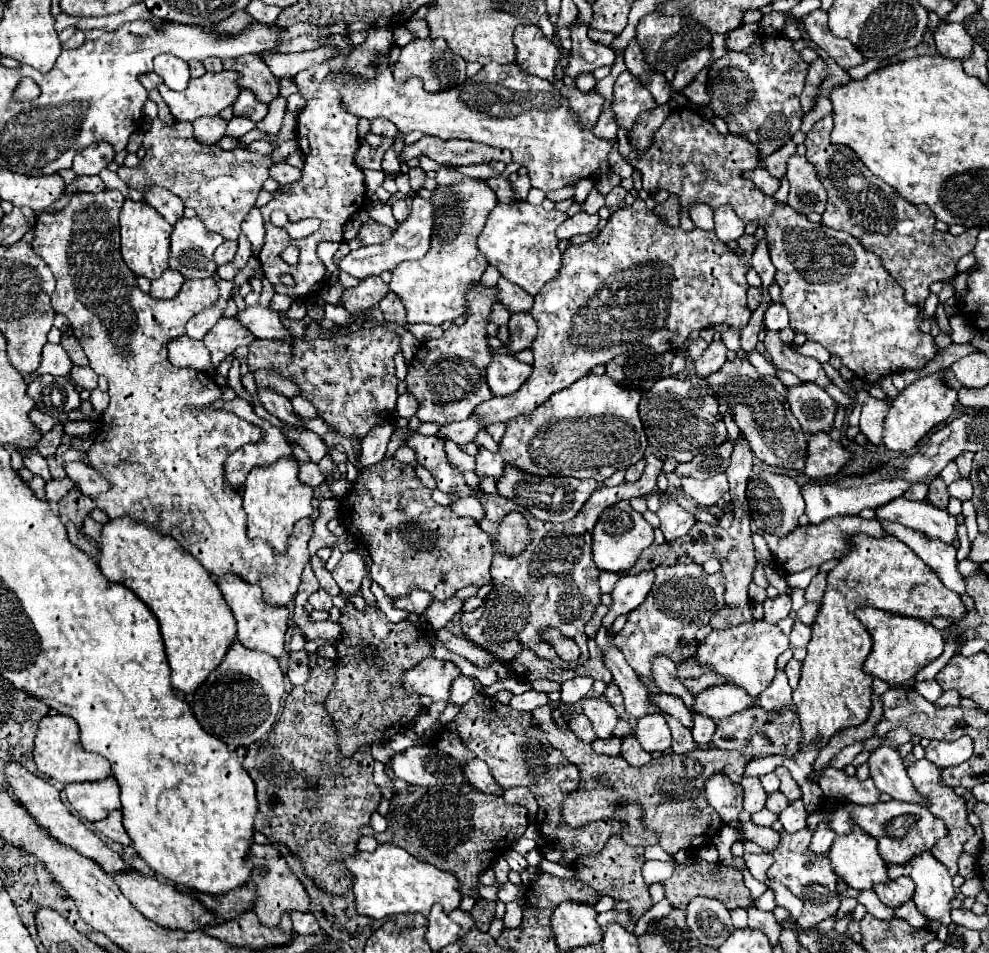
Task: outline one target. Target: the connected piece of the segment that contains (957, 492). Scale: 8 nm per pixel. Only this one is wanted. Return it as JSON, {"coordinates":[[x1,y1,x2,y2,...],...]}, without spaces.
{"coordinates":[[957,480,957,482,949,484,949,494,959,500,971,500,971,496,973,496,971,480]]}

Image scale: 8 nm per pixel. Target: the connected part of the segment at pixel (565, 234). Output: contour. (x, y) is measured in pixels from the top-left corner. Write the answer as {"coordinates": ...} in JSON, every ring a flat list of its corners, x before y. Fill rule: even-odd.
{"coordinates":[[579,212,579,214,575,214,573,218,565,220,565,222,557,228,557,238,559,238,559,240,569,240,569,238,573,238,573,236,577,236,577,234,591,234,591,232,595,230,597,222,599,222,599,216,597,216,597,214,591,216,591,214]]}

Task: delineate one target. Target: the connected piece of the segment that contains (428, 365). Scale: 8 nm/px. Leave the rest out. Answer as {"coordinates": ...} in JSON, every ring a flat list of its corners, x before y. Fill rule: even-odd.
{"coordinates":[[475,284,469,290,469,308,465,312,467,322,463,326,451,326,445,330,443,338,427,340,419,344,419,350,407,372,407,392,413,394,419,402,417,418,421,422,437,422,441,426,451,422,467,420,473,408,485,400,491,400,491,392,485,380,485,368,493,358,487,346,487,316,491,306,497,302,495,288,485,288]]}

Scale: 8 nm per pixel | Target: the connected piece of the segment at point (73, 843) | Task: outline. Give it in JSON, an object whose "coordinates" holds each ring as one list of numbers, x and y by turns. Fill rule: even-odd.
{"coordinates":[[11,762,9,766,7,766,7,776,9,776,9,784,11,784,11,788,13,788,13,792,15,792,15,796,19,798,19,802,27,808,27,812,37,820,37,824,39,826,43,826,55,840,59,840,63,846,67,846,67,848,73,848,73,850,77,850,79,854,83,854,85,858,89,858,89,860,93,860,95,864,99,864,107,874,111,874,111,876,117,876,117,874,121,874,121,872,127,872,131,866,117,854,117,852,113,852,93,830,89,830,75,814,71,814,65,806,63,806,63,802,61,802,61,798,59,798,59,790,55,788,55,786,51,786,49,782,45,782,43,778,39,778,39,776,35,776,35,774,29,774,23,766,19,766,17,762]]}

